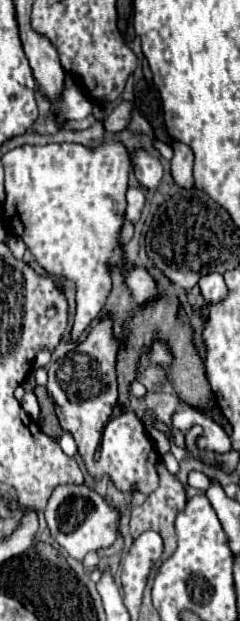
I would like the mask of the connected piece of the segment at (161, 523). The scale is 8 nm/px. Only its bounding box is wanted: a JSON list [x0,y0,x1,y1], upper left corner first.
[131,462,187,558]

